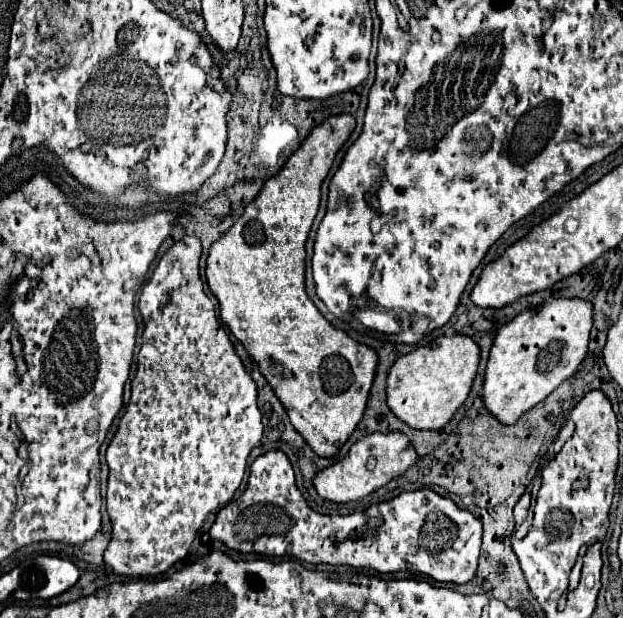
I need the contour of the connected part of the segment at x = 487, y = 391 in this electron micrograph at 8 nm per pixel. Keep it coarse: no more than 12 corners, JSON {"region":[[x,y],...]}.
{"region":[[551,298],[495,334],[483,404],[513,424],[573,376],[593,306]]}

